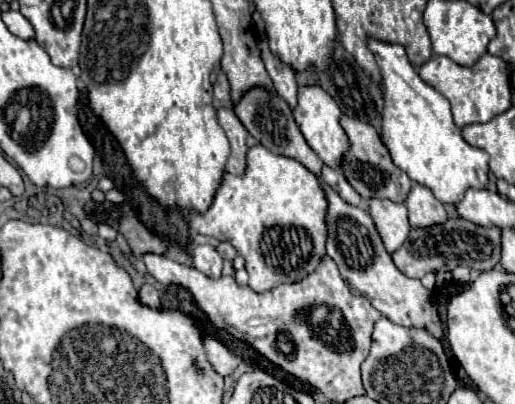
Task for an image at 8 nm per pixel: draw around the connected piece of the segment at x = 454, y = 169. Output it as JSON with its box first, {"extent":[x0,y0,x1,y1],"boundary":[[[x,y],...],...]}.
{"extent":[369,39,489,205],"boundary":[[[369,39],[369,49],[375,55],[375,61],[379,65],[383,85],[385,85],[385,109],[383,109],[383,129],[381,129],[381,139],[387,145],[393,163],[405,171],[413,181],[419,185],[425,185],[433,191],[433,195],[443,203],[443,205],[457,205],[461,197],[465,195],[467,189],[487,189],[489,185],[489,155],[483,149],[471,147],[463,137],[461,129],[453,123],[451,117],[451,107],[449,101],[429,87],[413,69],[413,65],[407,61],[405,49],[401,45],[389,45],[377,39]]]}

